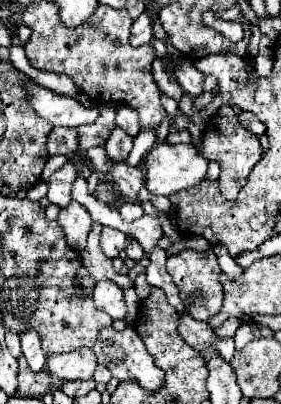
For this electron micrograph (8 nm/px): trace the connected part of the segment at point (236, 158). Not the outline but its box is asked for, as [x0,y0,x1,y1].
[200,106,262,200]

